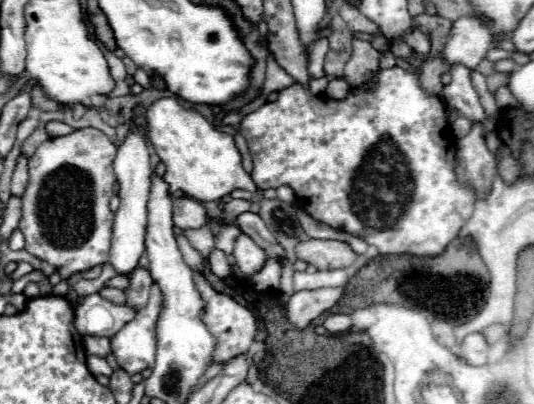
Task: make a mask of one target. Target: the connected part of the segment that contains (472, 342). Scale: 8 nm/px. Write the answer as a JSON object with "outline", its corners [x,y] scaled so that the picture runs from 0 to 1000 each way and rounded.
{"outline":[[[882,827],[871,837],[867,847],[867,861],[863,861],[863,876],[871,876],[875,896],[882,901],[904,901],[912,891],[912,847],[901,827]]]}

